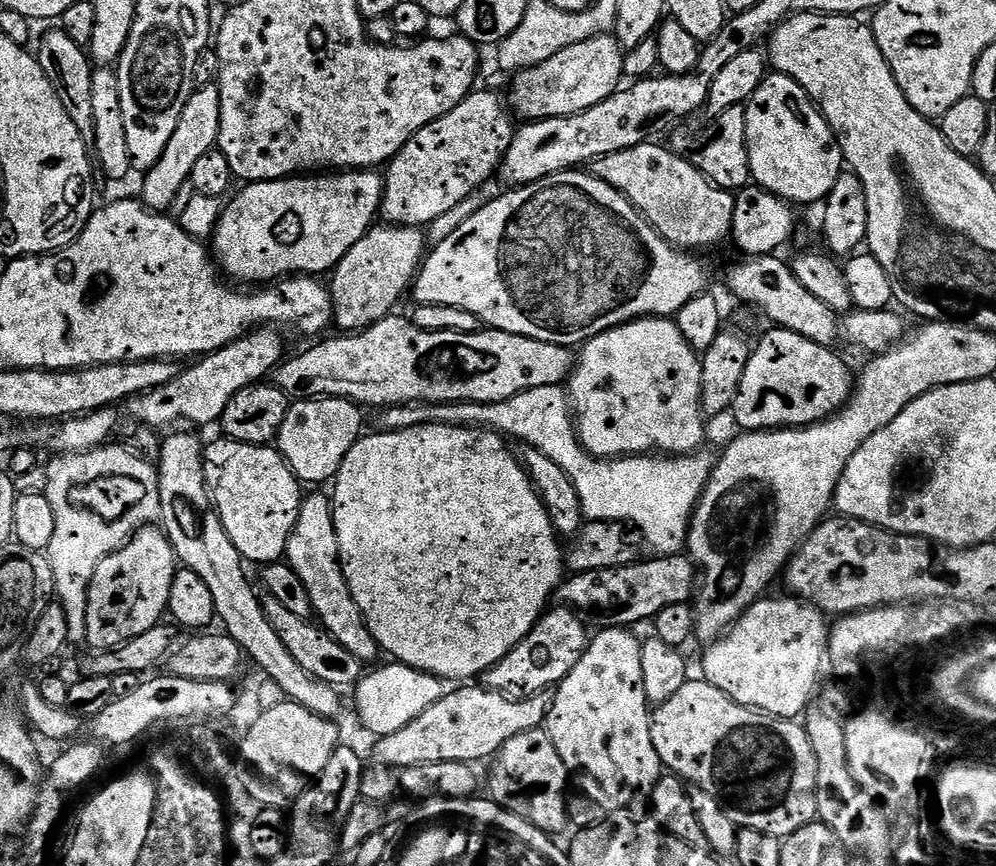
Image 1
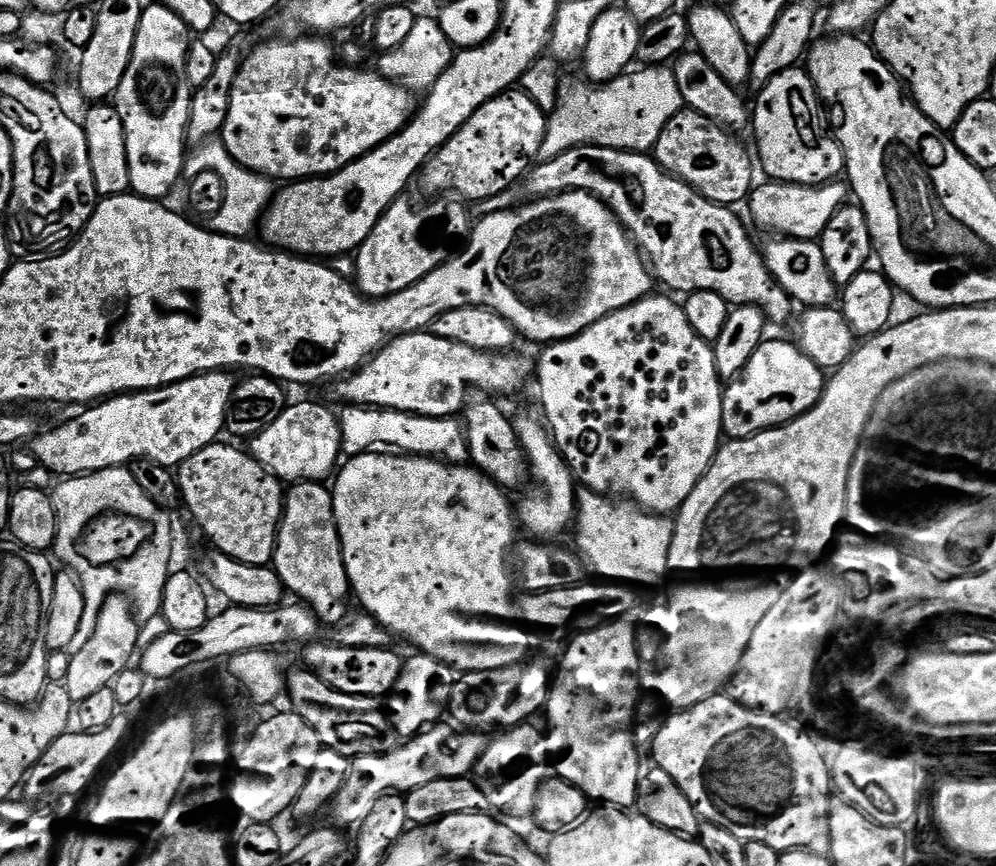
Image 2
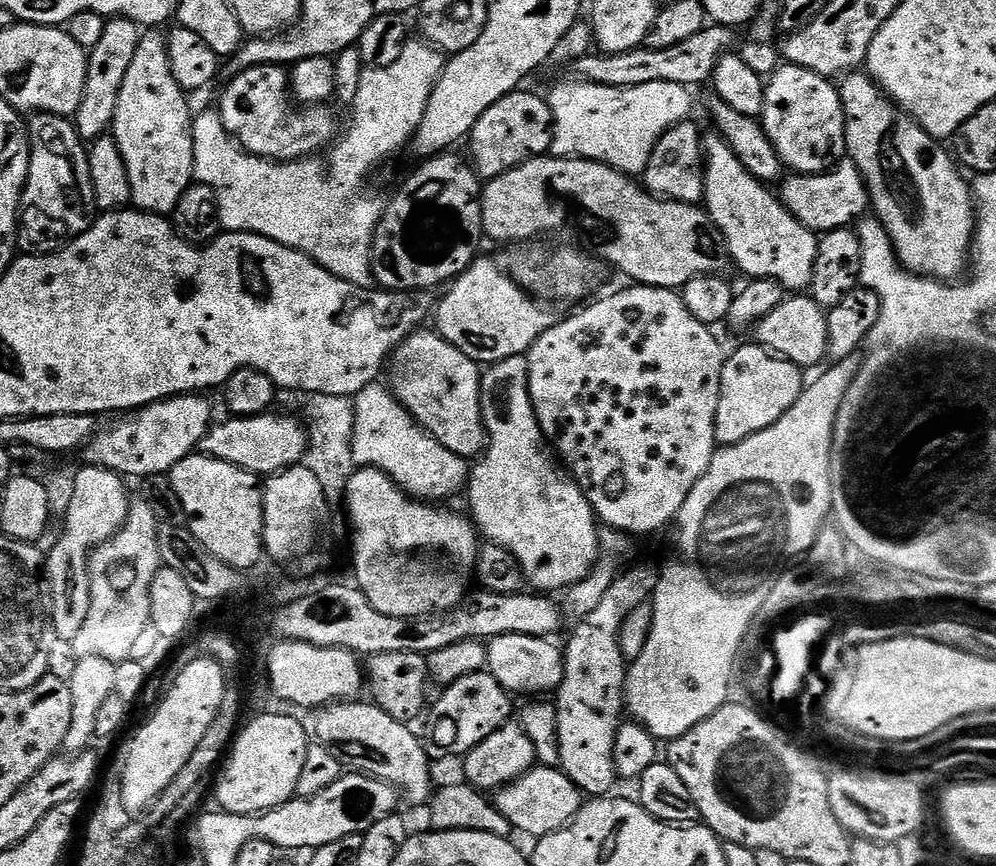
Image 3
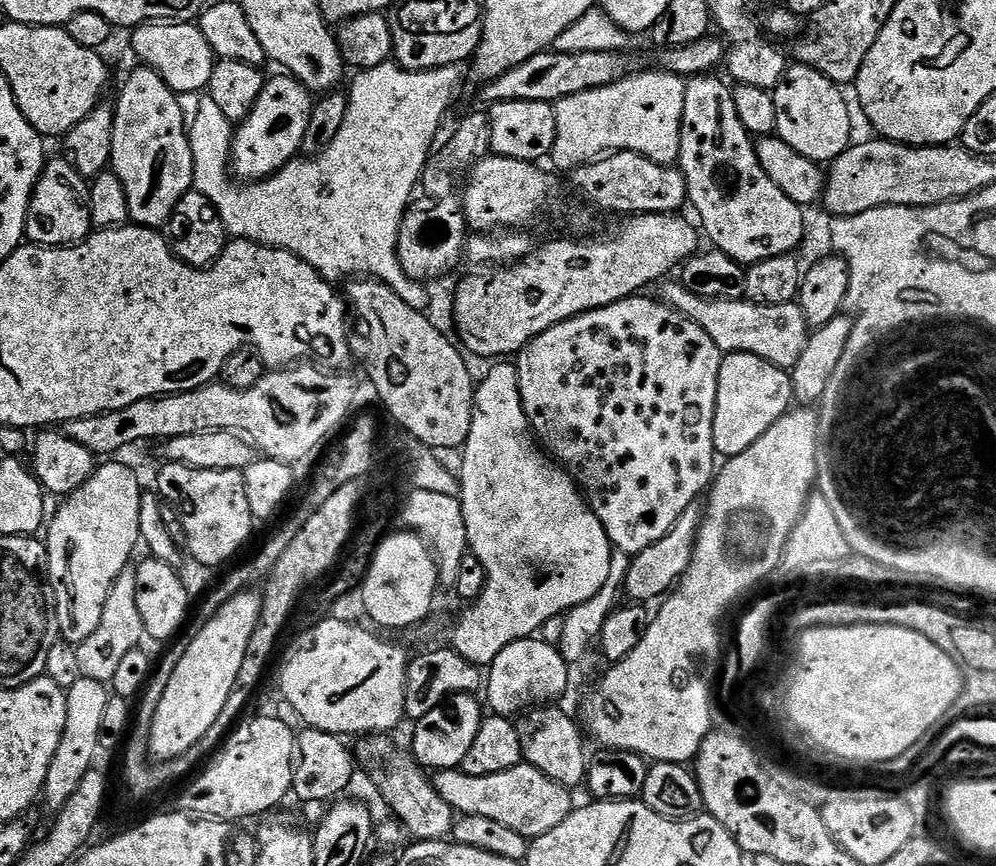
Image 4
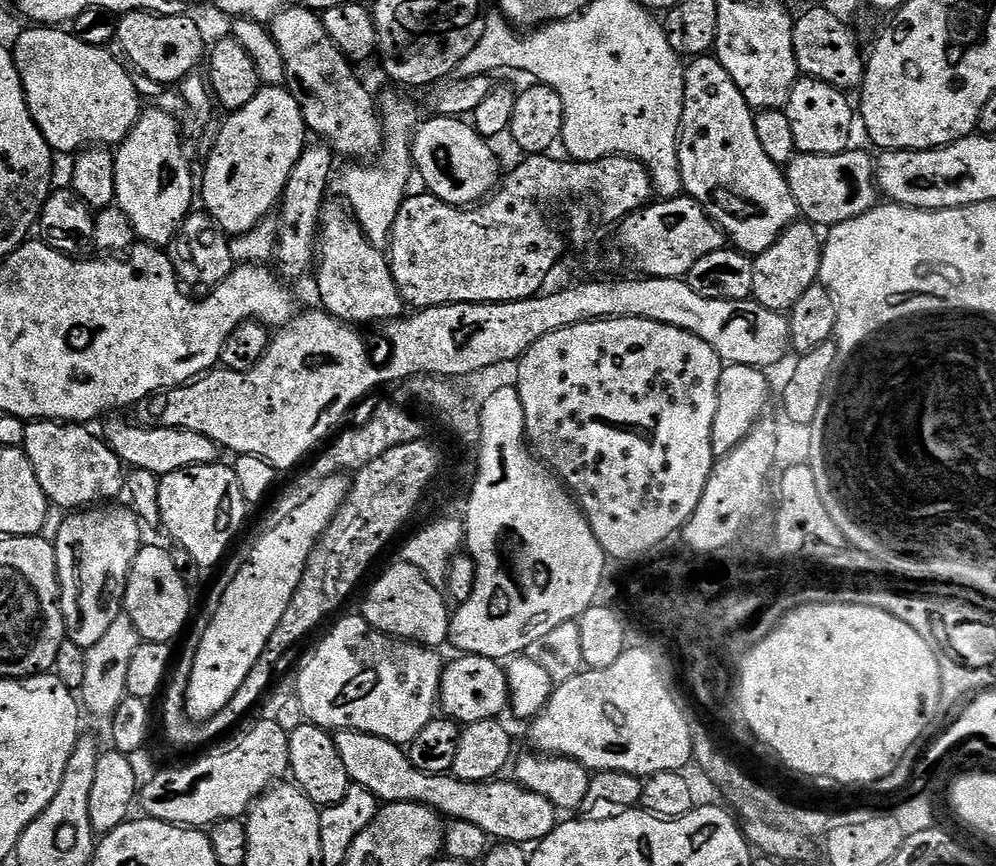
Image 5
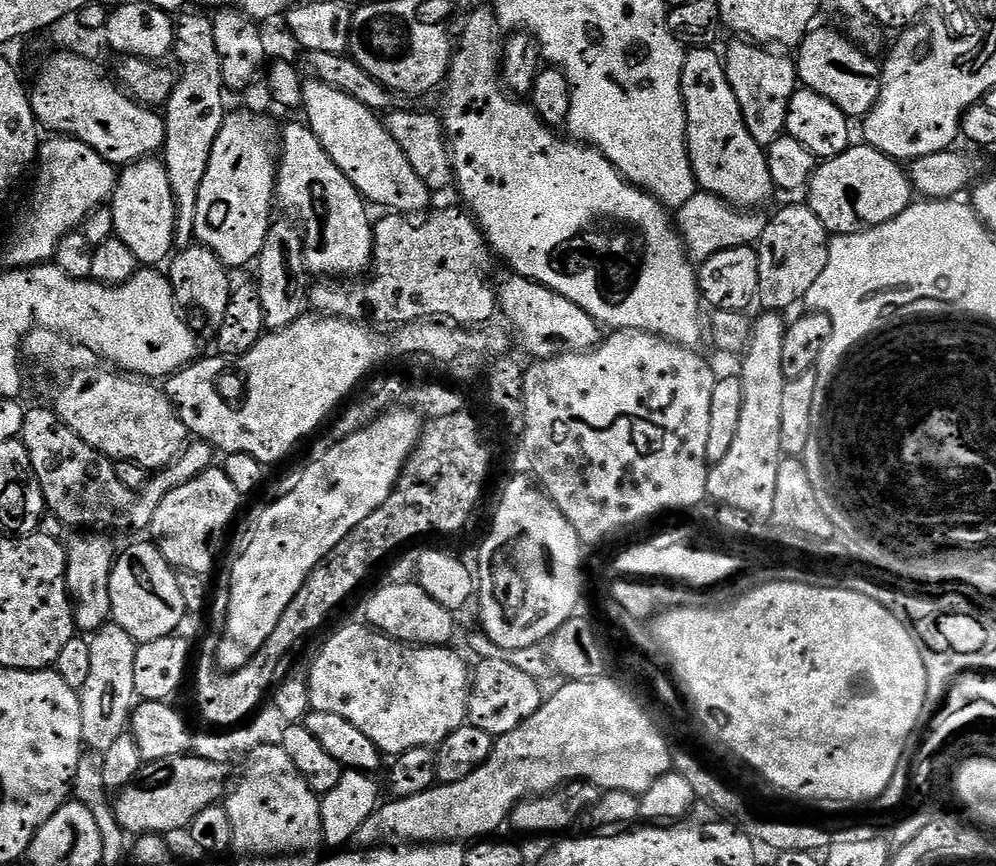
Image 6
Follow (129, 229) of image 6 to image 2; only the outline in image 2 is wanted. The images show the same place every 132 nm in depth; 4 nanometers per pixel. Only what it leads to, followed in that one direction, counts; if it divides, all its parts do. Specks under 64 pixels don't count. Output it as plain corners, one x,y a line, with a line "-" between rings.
152,2
147,5
138,22
138,34
134,38
134,50
130,58
130,66
126,66
126,74
122,74
122,86
118,86
114,97
114,107
116,113
122,118
122,126
126,130
126,158
130,158
130,182
132,183
131,191
137,196
144,196
148,200
161,201
163,196
168,194
174,182
178,182
184,176
184,161
186,159
186,137
188,134
188,119
190,118
190,106
192,105
192,94
194,89
188,84
186,78
186,54
190,43
190,30
174,10
162,6
158,2

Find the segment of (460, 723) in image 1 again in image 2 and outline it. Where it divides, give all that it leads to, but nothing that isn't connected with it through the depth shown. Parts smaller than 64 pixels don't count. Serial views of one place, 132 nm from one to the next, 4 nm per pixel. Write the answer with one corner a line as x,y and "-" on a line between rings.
433,726
414,736
405,739
403,743
392,749
391,752
383,752
381,756
357,756
349,763
346,782
342,784
342,790
337,794
330,805
330,813
337,825
352,824
359,826
366,822
374,802
378,802
385,794
407,794
413,792
418,786
426,786
426,782
434,782
438,778
458,778
468,776
475,769
478,758
484,752
485,737
476,730
456,730
453,736
443,740
440,737
439,727

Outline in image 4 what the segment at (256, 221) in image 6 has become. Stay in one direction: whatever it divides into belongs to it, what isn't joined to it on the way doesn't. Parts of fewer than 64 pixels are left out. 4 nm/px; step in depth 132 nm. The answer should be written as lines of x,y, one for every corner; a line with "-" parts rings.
279,75
265,83
262,94
258,94
258,102
254,102
248,117
239,121
232,137
230,168
241,181
255,182
273,176
282,170
282,166
297,159
304,147
306,125
310,123
314,103
313,93
302,86
296,77

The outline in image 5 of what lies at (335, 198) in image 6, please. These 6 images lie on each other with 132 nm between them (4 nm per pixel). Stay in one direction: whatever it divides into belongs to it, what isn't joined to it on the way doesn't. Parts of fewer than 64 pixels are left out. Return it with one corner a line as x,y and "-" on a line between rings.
343,202
325,203
324,210
320,213
318,266
319,262
320,273
316,276
316,288
324,303
321,305
323,311
337,320
361,326
360,324
372,324
375,320
398,320
405,315
406,305
394,282
387,255
365,238
360,223

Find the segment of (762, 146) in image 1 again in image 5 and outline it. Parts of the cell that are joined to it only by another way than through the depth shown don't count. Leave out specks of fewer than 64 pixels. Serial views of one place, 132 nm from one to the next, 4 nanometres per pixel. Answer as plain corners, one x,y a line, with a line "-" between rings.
797,79
786,105
790,130
794,132
797,153
809,152
819,156
829,156
848,151
851,118
854,104
847,100
841,89
825,81

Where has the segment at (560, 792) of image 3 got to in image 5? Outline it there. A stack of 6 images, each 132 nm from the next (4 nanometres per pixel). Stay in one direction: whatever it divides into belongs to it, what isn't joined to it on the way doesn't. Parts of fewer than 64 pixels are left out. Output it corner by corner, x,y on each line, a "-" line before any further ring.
349,728
335,733
334,746
338,746
338,755
342,757
342,762
346,766
349,781
357,788
370,790
370,794
374,794
377,801
384,804
425,804
426,807
434,809
441,817
470,822
474,826
478,826
478,830
485,832
493,841
506,844
535,846
556,829
557,808
550,802
546,802
546,798
542,798
542,794
534,794
511,779
508,781
504,780
505,778
497,778
483,784
471,784
462,782
451,774
431,776
428,772
418,770
418,766
414,766
414,762
410,762
407,751
401,745
390,742
386,738
378,738
374,734
355,732

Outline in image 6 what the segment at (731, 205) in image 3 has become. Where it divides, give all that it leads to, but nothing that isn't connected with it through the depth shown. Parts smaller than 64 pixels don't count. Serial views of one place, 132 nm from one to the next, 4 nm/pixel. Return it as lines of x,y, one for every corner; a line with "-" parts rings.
715,47
694,48
685,58
685,68
681,76
681,94
684,97
685,118
688,122
688,158
692,163
697,185
703,191
721,196
734,208
760,210
763,209
763,204
774,195
768,153
761,144
754,142
754,138
750,138
750,130
746,130
742,109
738,106
738,98
734,98
734,90
730,90
730,82
726,78
721,53
716,51

